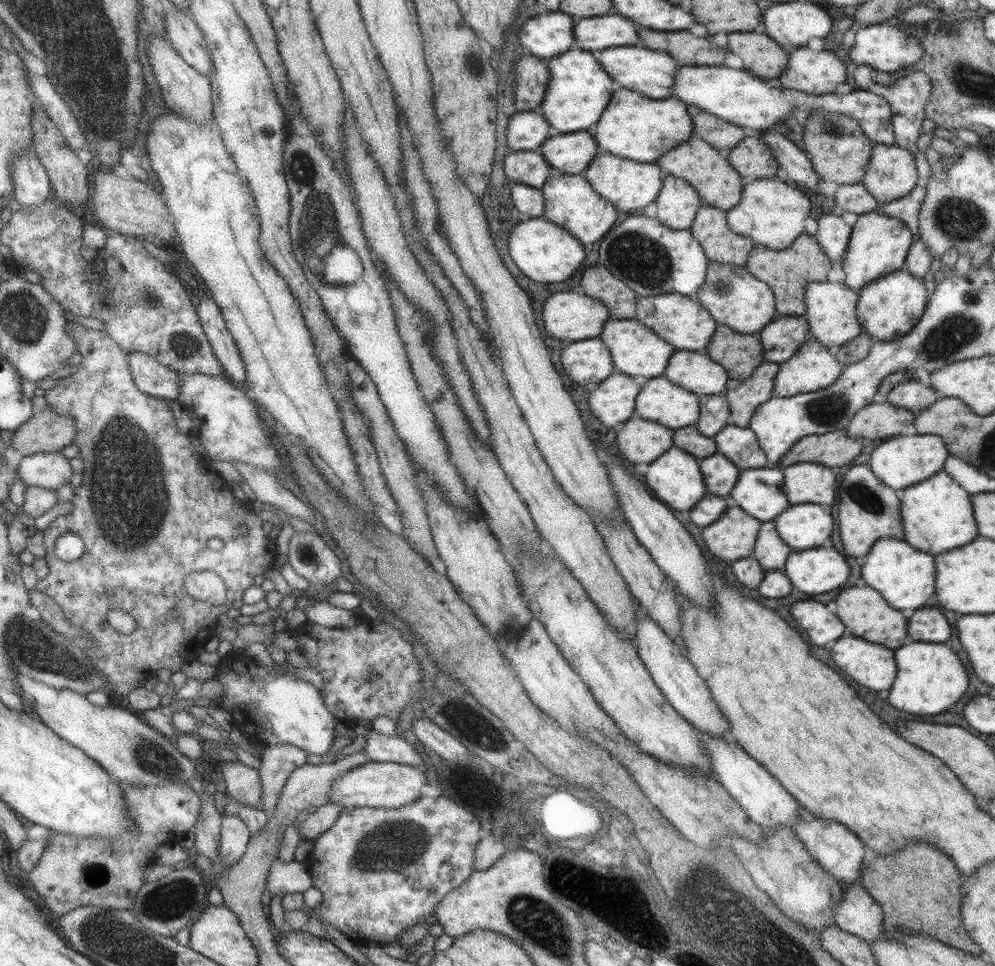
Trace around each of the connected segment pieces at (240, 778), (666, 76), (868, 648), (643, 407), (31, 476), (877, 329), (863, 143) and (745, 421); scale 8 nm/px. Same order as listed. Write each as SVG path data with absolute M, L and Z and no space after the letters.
M239 760L222 762L218 765L226 784L225 792L246 805L262 808L261 774L255 768Z
M615 47L604 48L592 52L597 64L617 82L623 89L638 92L641 96L659 100L669 96L674 72L679 68L678 64L664 52L649 50L643 47Z
M853 636L839 638L831 648L835 664L855 682L871 690L885 690L895 678L896 666L889 648Z
M664 375L642 380L641 383L642 387L634 400L635 416L673 430L694 425L697 422L697 418L699 418L699 395L669 382Z
M39 452L23 456L18 471L26 486L39 486L47 490L59 490L73 478L69 459L59 452Z
M902 267L887 275L873 280L858 291L855 316L866 333L875 341L889 342L907 334L923 314L929 291L922 279L913 277Z
M817 111L809 113L806 118L803 128L805 154L813 165L813 171L823 181L834 182L837 185L859 183L871 158L873 145L858 122L850 116L831 111Z
M764 360L749 378L729 379L725 383L723 394L729 407L727 425L735 425L739 428L748 426L755 408L773 396L772 386L778 368L778 363Z

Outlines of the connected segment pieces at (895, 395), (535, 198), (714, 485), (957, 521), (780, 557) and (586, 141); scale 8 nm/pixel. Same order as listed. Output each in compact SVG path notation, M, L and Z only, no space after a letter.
M903 380L901 383L891 387L886 394L886 401L893 406L910 410L915 415L921 409L927 408L935 402L935 390L924 386L919 381Z
M510 183L510 210L519 212L521 222L543 215L543 195L540 189L518 183Z
M719 452L698 461L706 492L721 498L729 496L740 469Z
M943 469L903 489L899 494L903 540L913 548L936 555L963 546L976 537L970 496Z
M771 520L759 525L750 556L763 570L771 571L781 569L791 551L792 549L779 538Z
M591 131L552 133L543 141L539 153L554 174L579 175L595 158L597 142L591 137Z

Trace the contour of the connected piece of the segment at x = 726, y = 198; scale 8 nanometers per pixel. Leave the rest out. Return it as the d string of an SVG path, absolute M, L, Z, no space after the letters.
M696 136L659 156L654 164L664 176L670 175L685 180L706 206L727 212L741 200L741 176L729 165L724 153L713 149Z

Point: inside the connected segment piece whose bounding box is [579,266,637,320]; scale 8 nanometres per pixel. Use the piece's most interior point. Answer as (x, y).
(598, 283)

